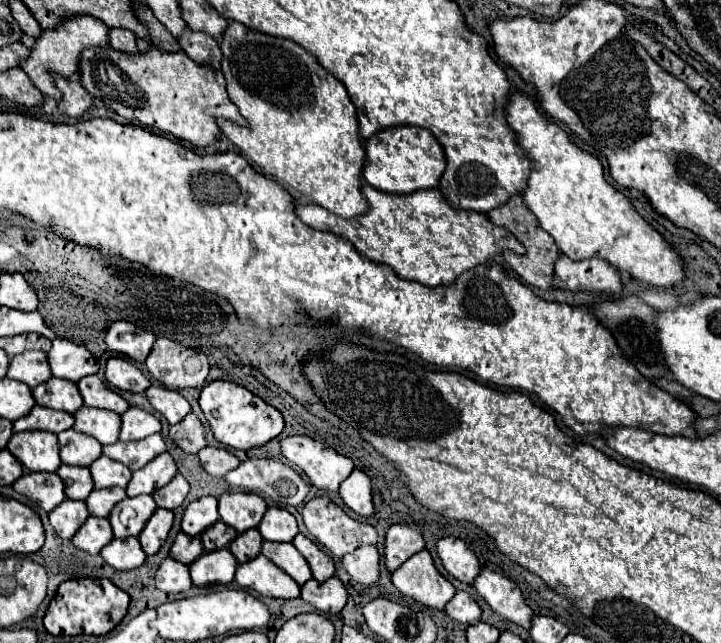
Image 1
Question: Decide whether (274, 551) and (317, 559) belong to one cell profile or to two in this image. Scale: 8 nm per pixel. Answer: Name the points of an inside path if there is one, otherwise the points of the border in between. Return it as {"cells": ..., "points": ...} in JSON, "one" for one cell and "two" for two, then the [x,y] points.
{"cells":"two","points":[[292,542],[294,547],[308,562],[313,578]]}

